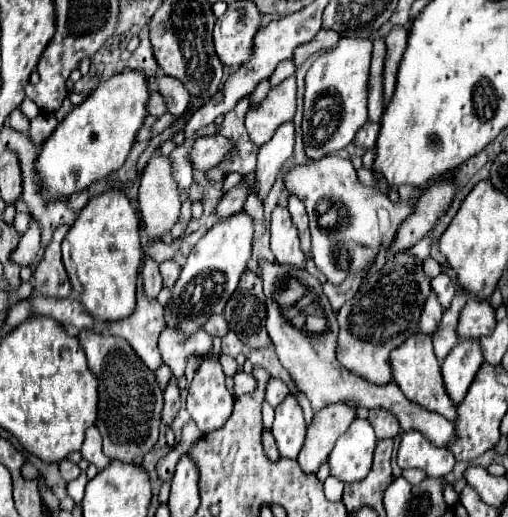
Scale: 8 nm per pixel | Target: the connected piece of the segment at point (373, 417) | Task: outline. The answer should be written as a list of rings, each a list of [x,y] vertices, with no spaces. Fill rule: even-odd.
[[[371,409],[369,411],[369,421],[375,427],[377,439],[395,437],[399,433],[399,421],[397,421],[397,417],[393,417],[393,413],[387,411],[387,409]]]

